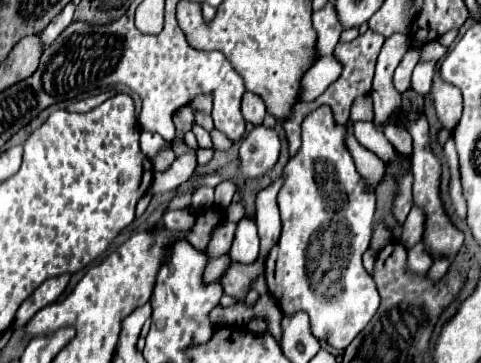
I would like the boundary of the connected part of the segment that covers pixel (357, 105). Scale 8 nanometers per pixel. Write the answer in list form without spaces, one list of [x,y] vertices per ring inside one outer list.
[[[358,96],[352,104],[352,114],[350,114],[350,120],[358,122],[358,120],[364,120],[364,122],[372,122],[374,118],[366,118],[366,96]]]

